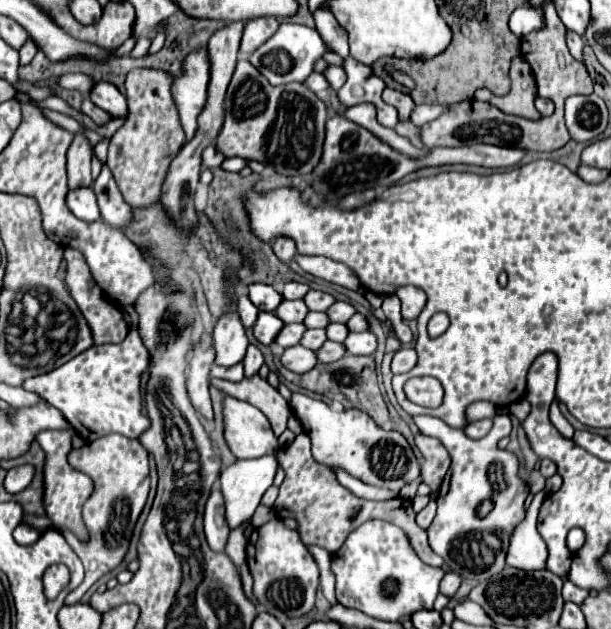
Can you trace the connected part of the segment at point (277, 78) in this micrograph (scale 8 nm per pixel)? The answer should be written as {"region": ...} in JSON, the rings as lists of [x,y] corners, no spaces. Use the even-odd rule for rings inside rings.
{"region":[[[283,22],[283,24],[279,26],[279,30],[277,30],[259,50],[255,50],[255,52],[251,54],[249,62],[251,62],[255,68],[259,68],[259,72],[261,72],[273,86],[281,86],[281,84],[289,84],[289,82],[301,82],[301,84],[303,84],[303,82],[309,78],[309,74],[313,72],[315,62],[317,62],[319,58],[323,58],[327,52],[331,52],[331,50],[325,46],[321,34],[319,34],[315,28],[301,26],[301,24],[293,24],[293,22]],[[271,50],[285,50],[285,52],[291,56],[291,60],[293,60],[291,72],[287,72],[287,74],[277,74],[277,72],[269,70],[269,66],[263,64],[263,56],[269,54]]]}

